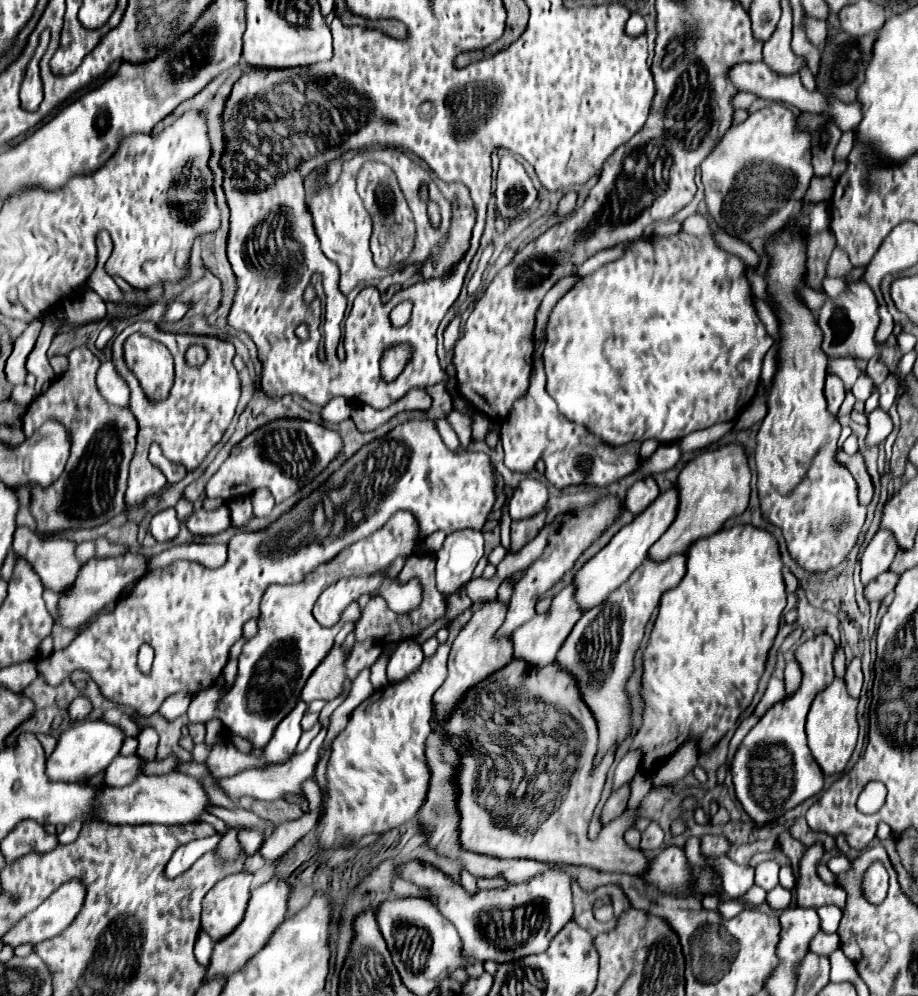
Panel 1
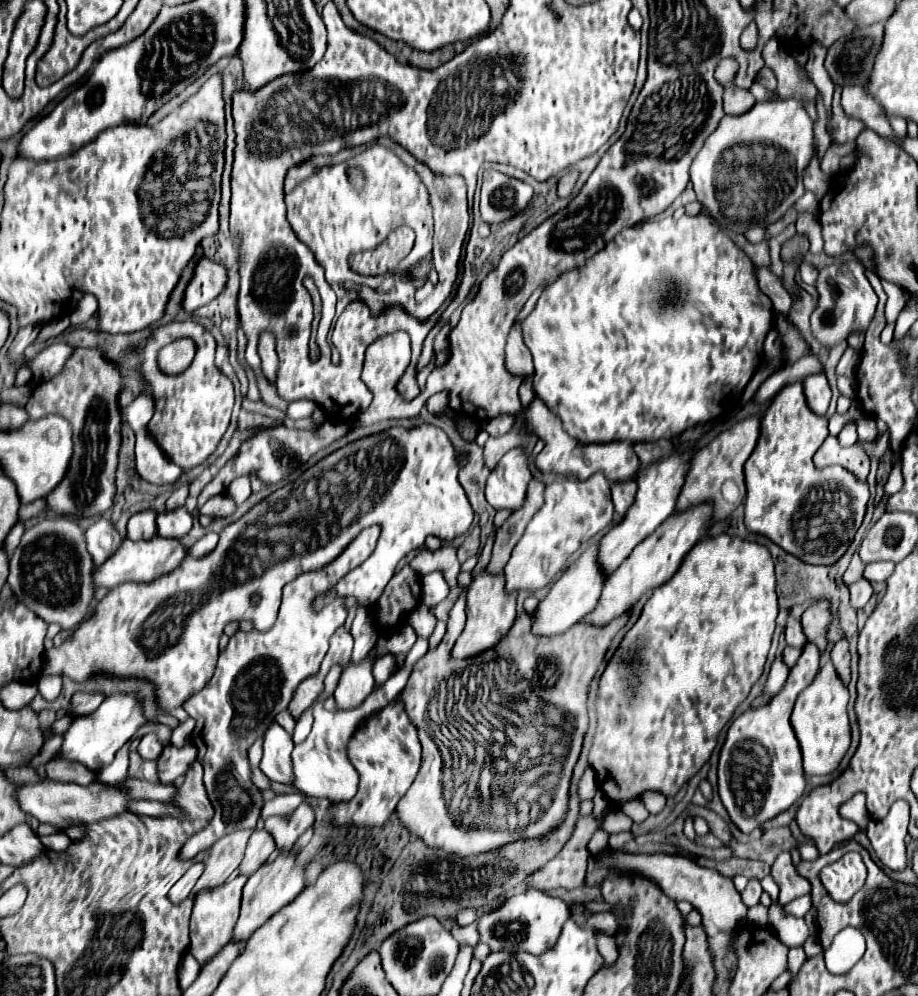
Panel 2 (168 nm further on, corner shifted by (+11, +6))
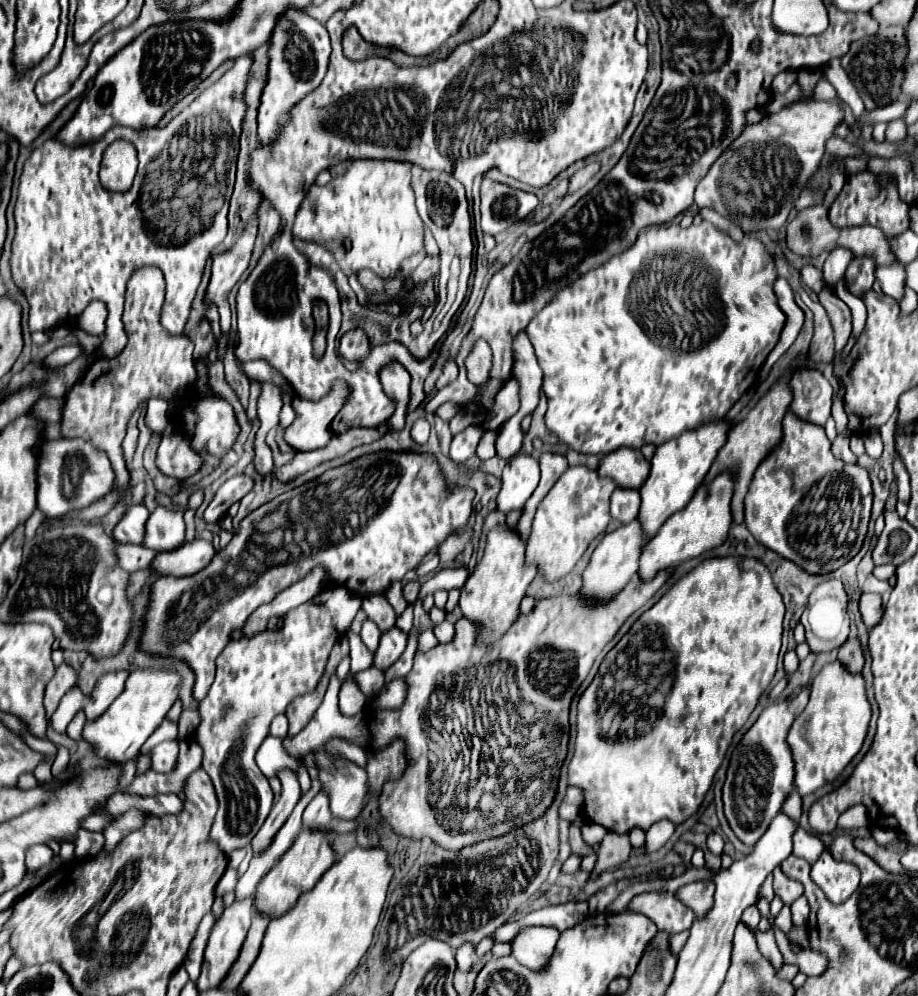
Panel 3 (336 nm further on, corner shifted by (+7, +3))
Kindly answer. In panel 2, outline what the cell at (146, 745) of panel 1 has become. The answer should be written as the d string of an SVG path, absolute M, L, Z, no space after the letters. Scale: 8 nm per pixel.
M147 734L137 748L143 760L157 760L161 756L161 750L163 750L163 744L157 740L155 734Z

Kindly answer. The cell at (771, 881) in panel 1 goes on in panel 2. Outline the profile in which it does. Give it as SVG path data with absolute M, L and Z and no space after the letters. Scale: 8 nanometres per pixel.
M753 878L749 880L749 886L745 888L745 892L741 892L743 902L745 902L745 906L747 906L747 908L749 908L749 906L759 904L761 894L763 894L763 890L761 890L761 886L759 886L759 880L753 880Z

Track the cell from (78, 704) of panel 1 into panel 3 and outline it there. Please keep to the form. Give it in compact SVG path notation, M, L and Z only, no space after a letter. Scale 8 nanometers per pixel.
M117 671L117 673L107 673L99 679L99 683L95 685L95 689L93 689L93 693L91 693L91 697L83 709L87 715L87 721L93 721L105 713L105 709L121 693L127 675L129 675L127 671Z

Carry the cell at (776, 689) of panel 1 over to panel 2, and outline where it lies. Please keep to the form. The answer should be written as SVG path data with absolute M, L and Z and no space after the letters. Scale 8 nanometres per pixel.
M777 656L775 662L771 664L771 672L765 684L765 694L777 694L777 690L781 690L781 686L785 684L787 676L789 676L789 666L783 662L781 656Z

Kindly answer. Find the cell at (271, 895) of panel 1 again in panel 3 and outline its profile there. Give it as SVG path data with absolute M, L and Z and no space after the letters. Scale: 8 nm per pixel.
M307 829L297 837L297 841L291 845L291 849L271 867L271 871L259 881L257 893L255 893L255 911L277 919L285 915L301 897L301 893L307 893L315 887L319 877L333 865L335 853L323 833L309 833Z

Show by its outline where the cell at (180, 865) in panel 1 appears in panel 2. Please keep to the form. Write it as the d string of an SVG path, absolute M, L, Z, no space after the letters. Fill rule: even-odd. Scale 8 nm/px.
M369 526L327 568L305 572L289 582L283 588L283 600L273 628L267 632L235 632L229 638L227 648L219 654L213 678L201 692L193 694L191 700L183 704L189 716L193 716L195 720L203 720L201 730L195 730L193 738L199 750L199 762L205 768L205 788L215 808L215 816L207 828L187 840L187 844L181 848L181 858L187 858L187 850L191 854L207 850L225 834L255 828L265 800L261 796L261 790L251 780L247 750L259 736L265 734L269 722L273 722L273 718L287 708L295 688L305 678L317 674L321 660L327 654L331 634L347 620L343 598L331 600L319 612L313 608L313 600L317 598L317 594L329 592L349 570L365 562L375 550L377 538L379 526ZM273 662L285 662L285 670L281 670Z

